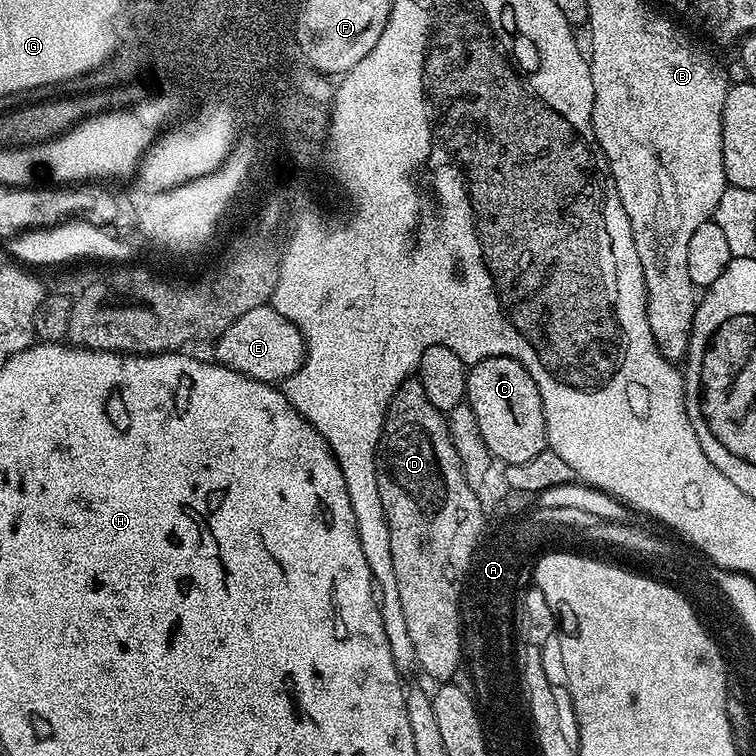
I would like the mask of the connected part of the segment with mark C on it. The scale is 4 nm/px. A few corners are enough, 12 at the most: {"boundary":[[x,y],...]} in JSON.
{"boundary":[[514,358],[468,368],[467,404],[501,465],[548,448],[538,386]]}

